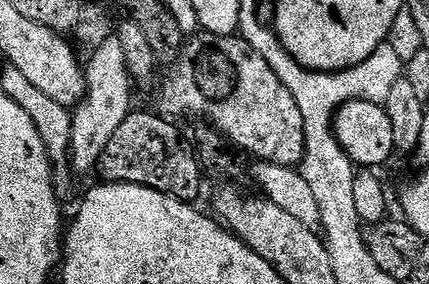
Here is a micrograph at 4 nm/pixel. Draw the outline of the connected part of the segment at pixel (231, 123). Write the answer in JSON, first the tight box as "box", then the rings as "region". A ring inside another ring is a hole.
{"box":[158,32,305,167],"region":[[[200,32],[198,35],[192,36],[190,40],[184,44],[183,52],[179,54],[178,61],[170,66],[171,74],[162,81],[158,86],[159,89],[159,105],[168,118],[179,119],[179,116],[184,113],[187,117],[203,117],[204,122],[210,124],[212,129],[218,129],[228,142],[236,150],[244,149],[247,153],[252,153],[255,159],[259,161],[271,161],[275,165],[289,165],[299,167],[303,164],[305,151],[305,123],[301,119],[301,111],[297,108],[297,101],[293,99],[293,95],[289,95],[289,89],[285,87],[285,83],[281,83],[281,79],[277,79],[277,75],[273,75],[273,67],[269,67],[269,63],[265,63],[265,59],[261,59],[261,55],[257,55],[257,51],[253,51],[253,47],[249,47],[249,43],[245,43],[242,37],[236,35],[233,37],[222,37],[221,35],[213,35],[212,33]]]}

